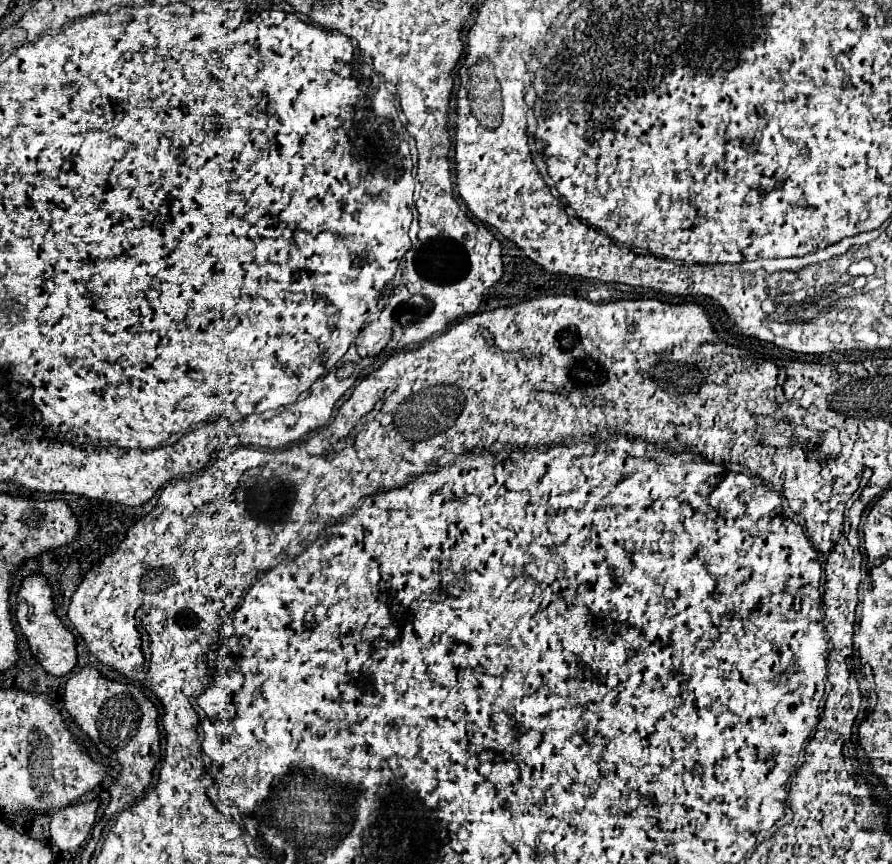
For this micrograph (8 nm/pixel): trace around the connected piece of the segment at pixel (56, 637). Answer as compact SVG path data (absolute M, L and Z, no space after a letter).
M31 574L23 580L23 586L17 595L19 608L17 608L17 622L27 636L33 656L43 666L43 670L51 676L67 676L77 666L77 652L75 652L75 638L73 634L61 624L61 620L53 612L53 598L51 588L41 574Z

